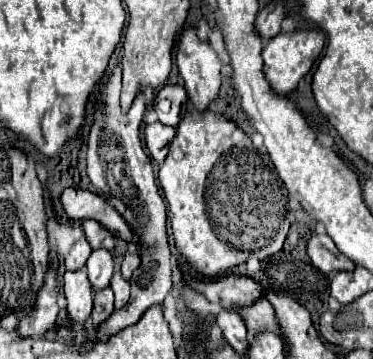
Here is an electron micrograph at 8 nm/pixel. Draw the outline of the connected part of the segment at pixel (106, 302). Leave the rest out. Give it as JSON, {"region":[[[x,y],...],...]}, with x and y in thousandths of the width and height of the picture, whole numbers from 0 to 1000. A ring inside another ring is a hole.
{"region":[[[298,802],[287,808],[271,808],[255,819],[255,841],[249,841],[249,875],[244,875],[244,891],[249,891],[249,919],[265,919],[265,908],[303,875],[303,813]]]}

